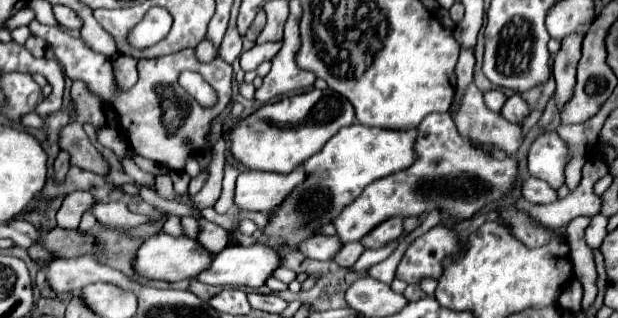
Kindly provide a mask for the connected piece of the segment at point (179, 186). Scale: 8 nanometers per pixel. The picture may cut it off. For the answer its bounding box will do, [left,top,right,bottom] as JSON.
[170,171,190,195]

